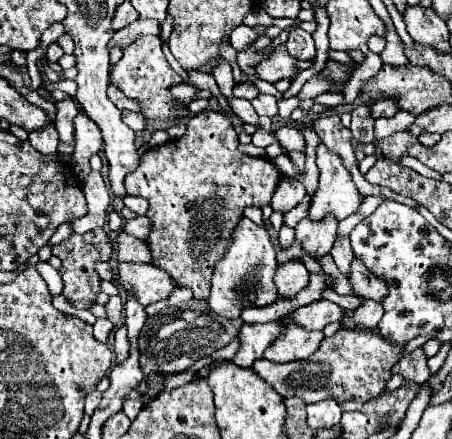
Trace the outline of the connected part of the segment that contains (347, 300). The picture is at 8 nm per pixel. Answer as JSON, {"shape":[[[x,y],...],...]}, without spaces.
{"shape":[[[326,289],[324,291],[324,299],[330,299],[332,303],[336,303],[336,305],[340,305],[342,309],[350,309],[350,311],[356,311],[358,307],[360,307],[360,299],[358,297],[354,297],[354,295],[338,295],[336,291],[332,291],[332,289]]]}

